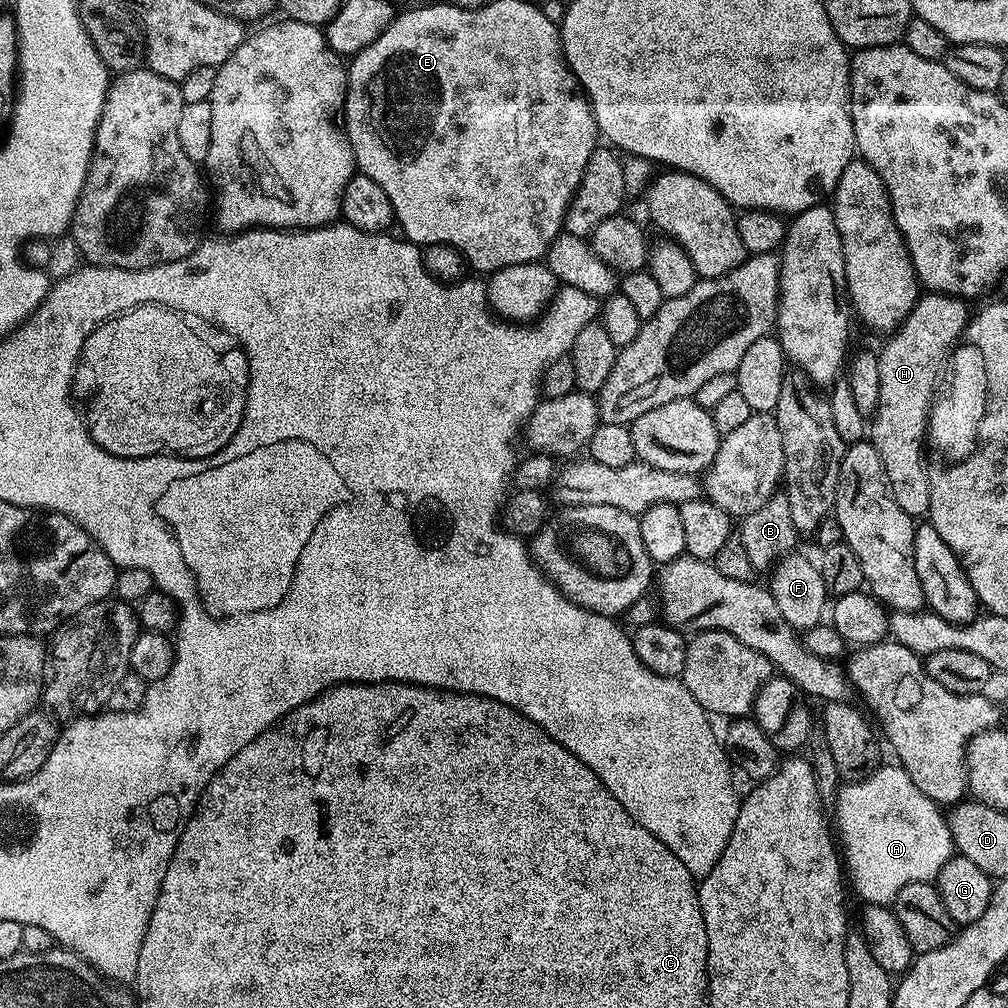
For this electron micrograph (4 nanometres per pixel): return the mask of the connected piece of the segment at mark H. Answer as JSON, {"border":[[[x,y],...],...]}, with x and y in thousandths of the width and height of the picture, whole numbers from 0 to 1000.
{"border":[[[921,290],[910,297],[893,324],[880,334],[877,346],[872,346],[871,371],[875,375],[875,387],[871,387],[871,403],[863,417],[863,439],[871,446],[877,463],[877,474],[885,485],[885,493],[906,514],[917,514],[923,502],[922,465],[917,464],[917,438],[922,428],[922,406],[934,376],[935,366],[950,338],[957,332],[962,316],[961,303],[950,294],[937,294],[933,290]]]}

